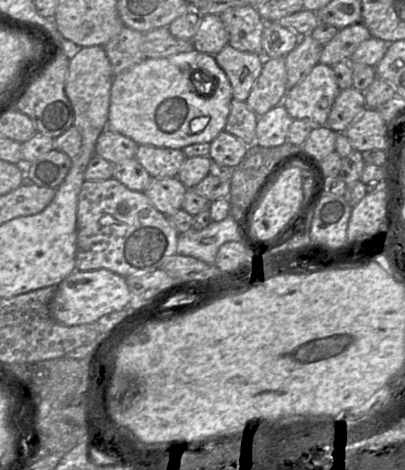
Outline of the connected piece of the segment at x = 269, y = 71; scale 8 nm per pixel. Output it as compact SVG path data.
M285 57L264 59L262 71L245 102L259 117L280 105L287 92Z

